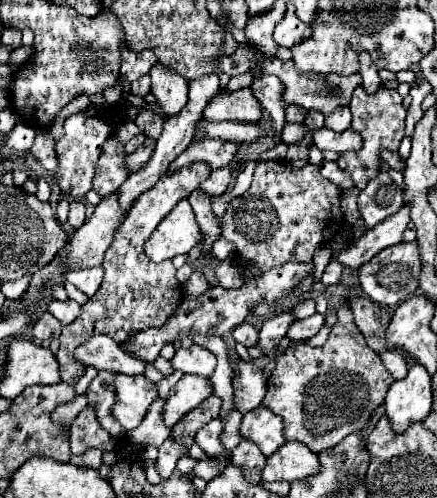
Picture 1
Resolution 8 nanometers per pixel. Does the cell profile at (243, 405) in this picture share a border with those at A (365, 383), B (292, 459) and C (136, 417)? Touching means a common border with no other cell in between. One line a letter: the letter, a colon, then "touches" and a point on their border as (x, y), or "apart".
A: touches (265, 392)
B: apart
C: apart

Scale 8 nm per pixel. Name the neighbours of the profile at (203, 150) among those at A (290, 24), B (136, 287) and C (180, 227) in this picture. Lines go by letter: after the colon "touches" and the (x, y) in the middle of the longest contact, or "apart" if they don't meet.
A: apart
B: touches (188, 166)
C: apart

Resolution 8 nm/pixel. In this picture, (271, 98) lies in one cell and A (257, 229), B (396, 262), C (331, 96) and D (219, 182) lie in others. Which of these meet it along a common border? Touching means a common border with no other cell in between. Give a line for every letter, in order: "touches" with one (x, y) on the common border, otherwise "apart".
A: apart
B: apart
C: touches (281, 92)
D: apart

